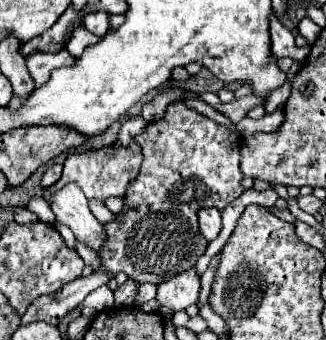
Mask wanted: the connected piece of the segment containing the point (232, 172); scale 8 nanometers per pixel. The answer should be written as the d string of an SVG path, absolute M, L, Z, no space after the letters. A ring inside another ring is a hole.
M184 102L168 104L166 114L150 122L140 136L136 136L136 142L142 146L144 154L142 168L136 180L128 184L122 212L116 214L112 222L104 224L108 240L104 250L100 250L100 270L66 284L54 296L36 298L20 318L22 324L40 320L58 324L92 290L108 284L118 272L128 274L128 278L140 284L160 284L192 268L208 246L204 236L196 230L196 212L204 206L222 210L246 190L240 172L240 136L230 132L228 138L226 126L186 108Z

